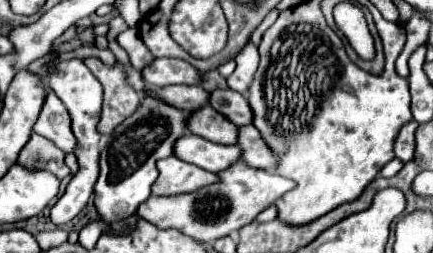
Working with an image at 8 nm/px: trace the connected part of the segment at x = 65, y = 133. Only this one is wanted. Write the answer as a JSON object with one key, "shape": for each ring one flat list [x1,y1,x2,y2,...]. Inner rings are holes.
{"shape":[[48,91,42,113,34,125,34,131,38,135,50,139,64,153,72,153,76,139,74,139,72,129,70,129,70,115,68,115,66,107,54,97,52,91]]}

